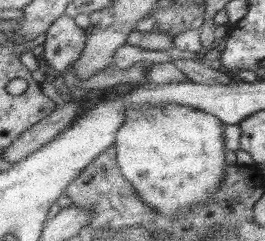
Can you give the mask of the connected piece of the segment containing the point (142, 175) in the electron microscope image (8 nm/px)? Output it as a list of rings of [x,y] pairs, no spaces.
[[[169,105],[165,108],[127,110],[127,119],[119,128],[115,143],[118,166],[123,176],[133,184],[141,200],[154,207],[159,214],[173,215],[191,206],[205,206],[213,194],[219,192],[229,164],[223,135],[223,121],[213,113],[195,110],[189,106]]]

